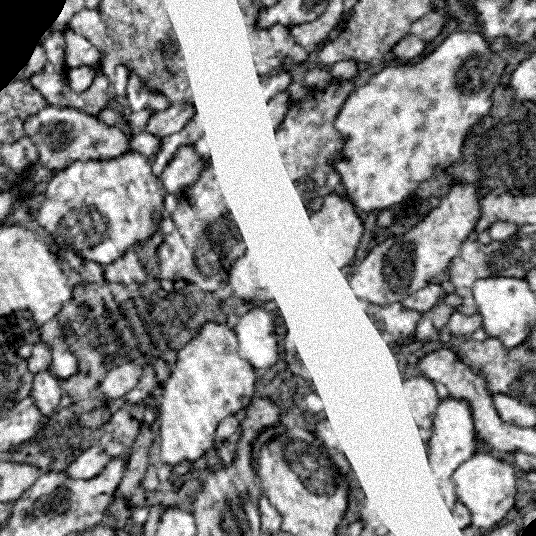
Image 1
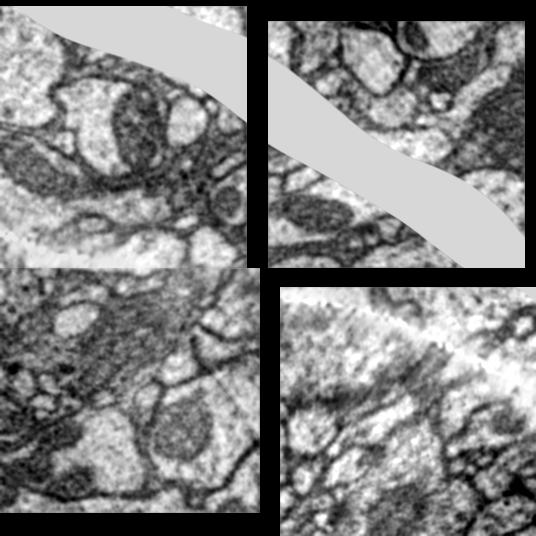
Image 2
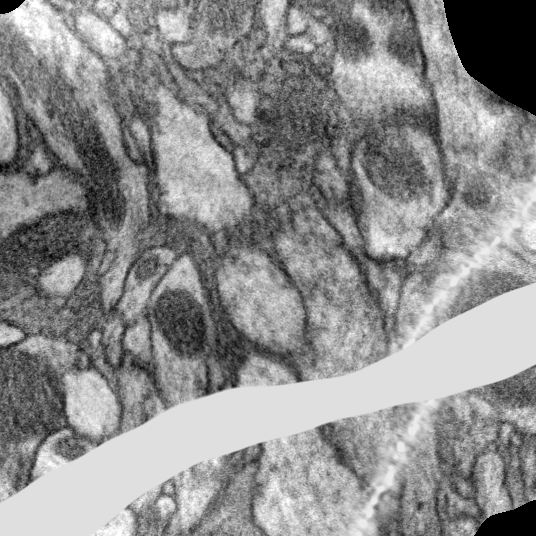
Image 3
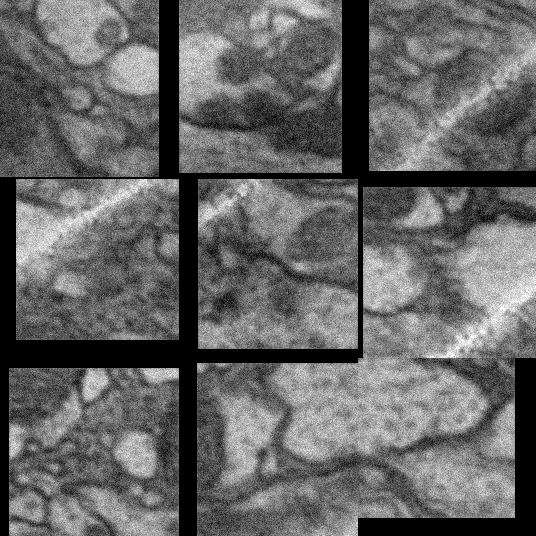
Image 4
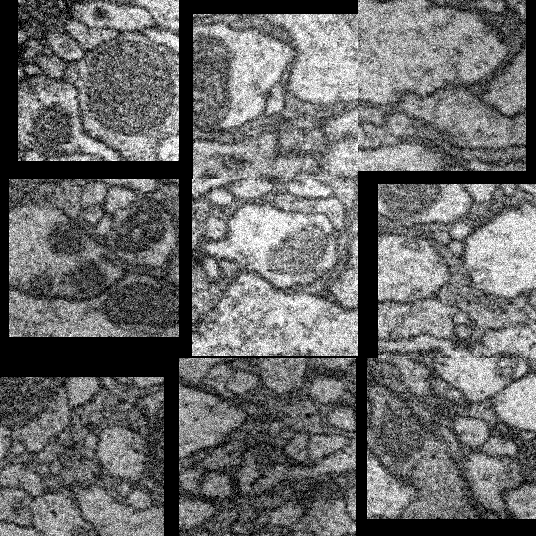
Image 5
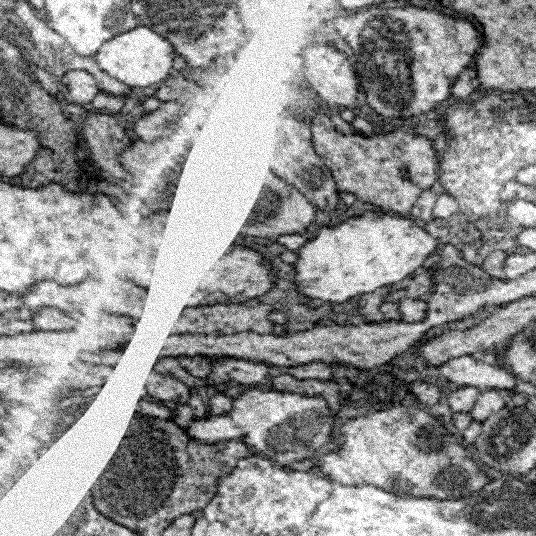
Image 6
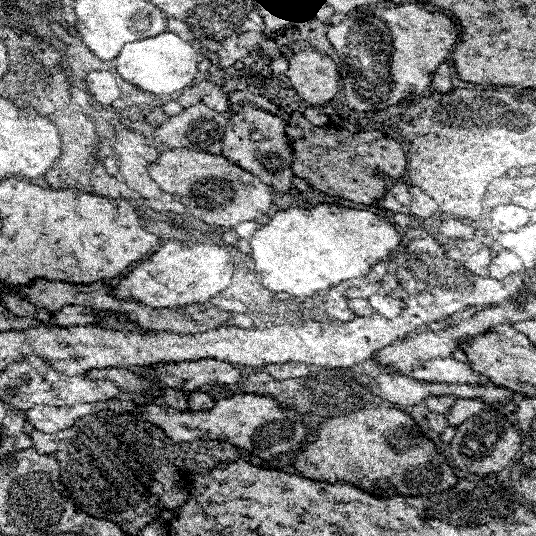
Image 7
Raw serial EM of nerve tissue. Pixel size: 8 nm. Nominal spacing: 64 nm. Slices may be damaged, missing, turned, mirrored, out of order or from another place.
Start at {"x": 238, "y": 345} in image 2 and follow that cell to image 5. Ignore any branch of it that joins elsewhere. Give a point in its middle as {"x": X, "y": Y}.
{"x": 249, "y": 189}

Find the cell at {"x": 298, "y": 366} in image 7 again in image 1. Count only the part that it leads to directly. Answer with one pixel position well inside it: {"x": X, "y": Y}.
{"x": 127, "y": 269}

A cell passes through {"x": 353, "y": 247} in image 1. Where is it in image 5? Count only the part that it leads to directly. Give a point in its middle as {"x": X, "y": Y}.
{"x": 395, "y": 268}

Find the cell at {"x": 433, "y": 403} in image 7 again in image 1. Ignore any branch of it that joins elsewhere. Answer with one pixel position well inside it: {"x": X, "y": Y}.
{"x": 65, "y": 365}

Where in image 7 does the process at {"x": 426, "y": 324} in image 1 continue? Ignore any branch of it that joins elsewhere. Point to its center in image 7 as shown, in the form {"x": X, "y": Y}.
{"x": 206, "y": 93}

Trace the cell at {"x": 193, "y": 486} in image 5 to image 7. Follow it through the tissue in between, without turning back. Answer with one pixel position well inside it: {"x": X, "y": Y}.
{"x": 360, "y": 307}

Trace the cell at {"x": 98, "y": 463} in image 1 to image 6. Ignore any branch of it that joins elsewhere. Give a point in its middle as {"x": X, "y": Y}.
{"x": 515, "y": 266}

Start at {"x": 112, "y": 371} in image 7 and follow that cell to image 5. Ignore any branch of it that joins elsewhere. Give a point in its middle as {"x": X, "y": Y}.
{"x": 172, "y": 13}

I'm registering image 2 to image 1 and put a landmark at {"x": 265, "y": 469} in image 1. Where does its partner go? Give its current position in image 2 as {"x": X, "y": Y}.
{"x": 100, "y": 174}

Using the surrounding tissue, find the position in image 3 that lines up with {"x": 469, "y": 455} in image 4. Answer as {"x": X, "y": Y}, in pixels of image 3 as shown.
{"x": 316, "y": 370}

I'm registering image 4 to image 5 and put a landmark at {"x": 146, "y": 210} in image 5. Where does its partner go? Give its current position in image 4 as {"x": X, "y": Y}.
{"x": 311, "y": 38}

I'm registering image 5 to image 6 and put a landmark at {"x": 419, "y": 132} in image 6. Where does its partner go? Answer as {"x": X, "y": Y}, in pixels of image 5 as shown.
{"x": 230, "y": 141}

